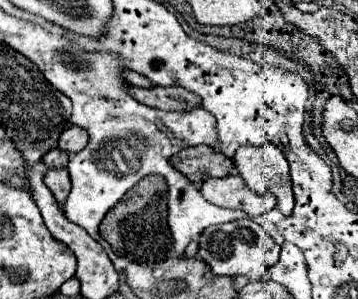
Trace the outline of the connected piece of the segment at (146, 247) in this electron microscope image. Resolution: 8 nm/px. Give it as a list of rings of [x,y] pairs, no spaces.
[[[159,175],[141,179],[135,189],[127,191],[125,197],[103,217],[99,235],[111,245],[115,255],[127,257],[137,263],[163,261],[171,251],[171,233],[167,227],[167,183]]]

